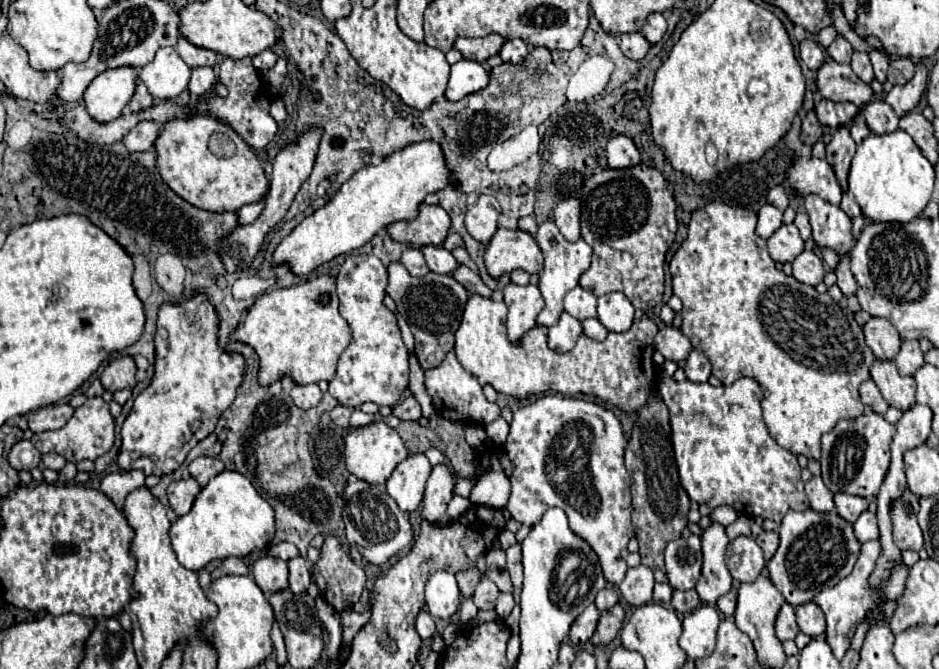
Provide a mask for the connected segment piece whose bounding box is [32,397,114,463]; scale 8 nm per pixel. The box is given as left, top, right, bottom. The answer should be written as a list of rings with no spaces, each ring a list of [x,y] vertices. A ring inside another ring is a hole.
[[[102,397],[86,399],[86,403],[74,411],[74,415],[70,417],[70,421],[62,429],[36,433],[32,437],[32,443],[36,445],[36,449],[42,455],[46,455],[46,453],[58,453],[66,461],[72,461],[72,463],[78,463],[78,461],[84,459],[92,461],[98,459],[100,455],[108,453],[110,447],[114,445],[114,419],[110,415],[109,404]]]

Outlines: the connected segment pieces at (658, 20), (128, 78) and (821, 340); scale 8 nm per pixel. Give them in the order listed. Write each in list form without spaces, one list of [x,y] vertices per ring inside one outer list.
[[[650,13],[642,27],[642,35],[646,35],[650,43],[658,43],[664,33],[666,33],[666,19],[662,17],[662,13]]]
[[[126,65],[100,73],[92,79],[84,93],[84,105],[100,123],[116,119],[134,95],[138,81],[138,67]]]
[[[708,203],[692,213],[692,219],[688,223],[688,235],[670,259],[672,289],[674,289],[674,295],[684,303],[684,307],[682,307],[684,323],[680,329],[690,339],[692,347],[702,351],[710,359],[712,375],[718,377],[724,385],[732,385],[740,377],[752,377],[760,383],[762,393],[764,393],[764,421],[766,421],[770,435],[774,437],[774,441],[780,447],[784,447],[786,451],[790,451],[794,455],[804,455],[806,459],[820,459],[820,437],[826,431],[832,431],[834,423],[838,423],[838,419],[856,419],[858,415],[864,413],[864,405],[860,401],[858,387],[862,381],[866,381],[870,377],[870,367],[874,365],[874,353],[866,347],[862,327],[856,323],[854,313],[848,313],[846,309],[842,311],[842,307],[828,293],[820,295],[814,287],[798,283],[794,277],[776,269],[776,263],[772,261],[772,257],[768,253],[766,241],[760,239],[754,233],[754,229],[756,229],[756,213],[742,209],[742,207],[732,207],[726,203]]]

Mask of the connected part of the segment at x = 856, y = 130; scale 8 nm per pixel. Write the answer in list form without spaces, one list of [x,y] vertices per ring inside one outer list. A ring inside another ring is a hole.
[[[858,115],[858,117],[852,121],[852,127],[850,127],[850,135],[852,135],[852,139],[854,139],[856,143],[860,143],[864,137],[868,137],[868,135],[870,135],[870,129],[868,129],[866,121],[862,119],[862,115]]]

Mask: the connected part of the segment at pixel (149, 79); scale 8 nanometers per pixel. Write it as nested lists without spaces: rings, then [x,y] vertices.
[[[172,47],[158,49],[156,57],[140,69],[140,81],[156,99],[178,97],[190,81],[190,67]]]

